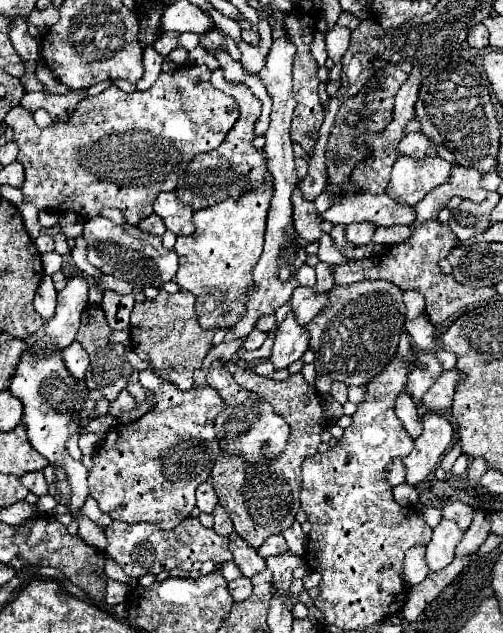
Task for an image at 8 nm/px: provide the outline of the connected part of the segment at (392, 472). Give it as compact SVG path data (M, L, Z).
M393 461L387 469L387 479L391 483L391 487L397 487L401 483L405 483L405 467L401 461Z

